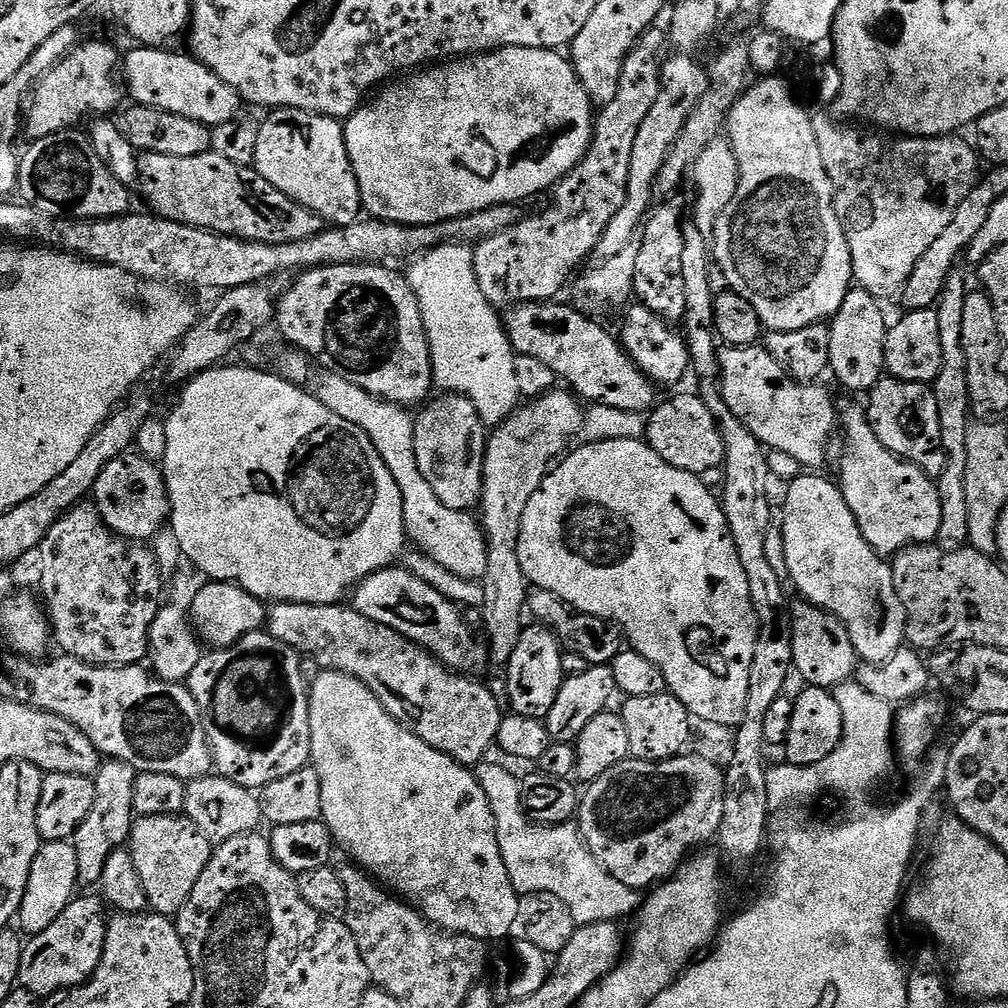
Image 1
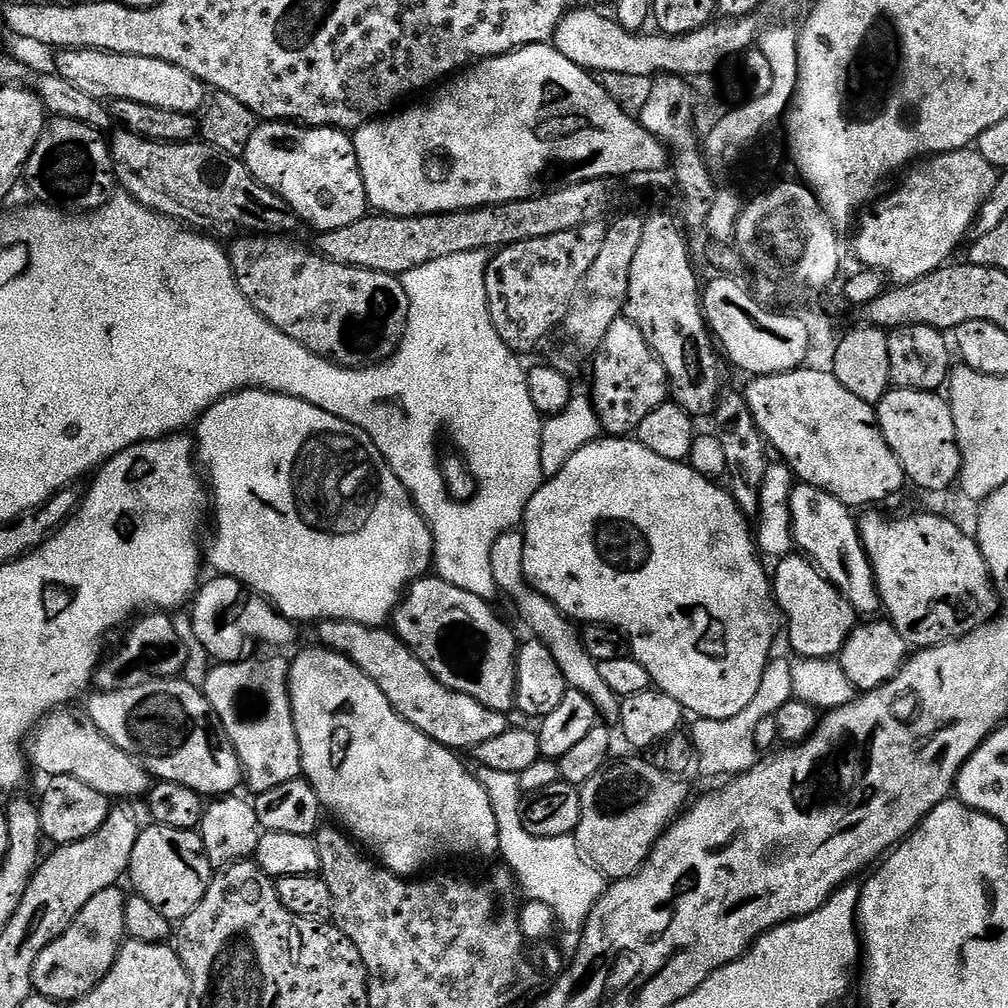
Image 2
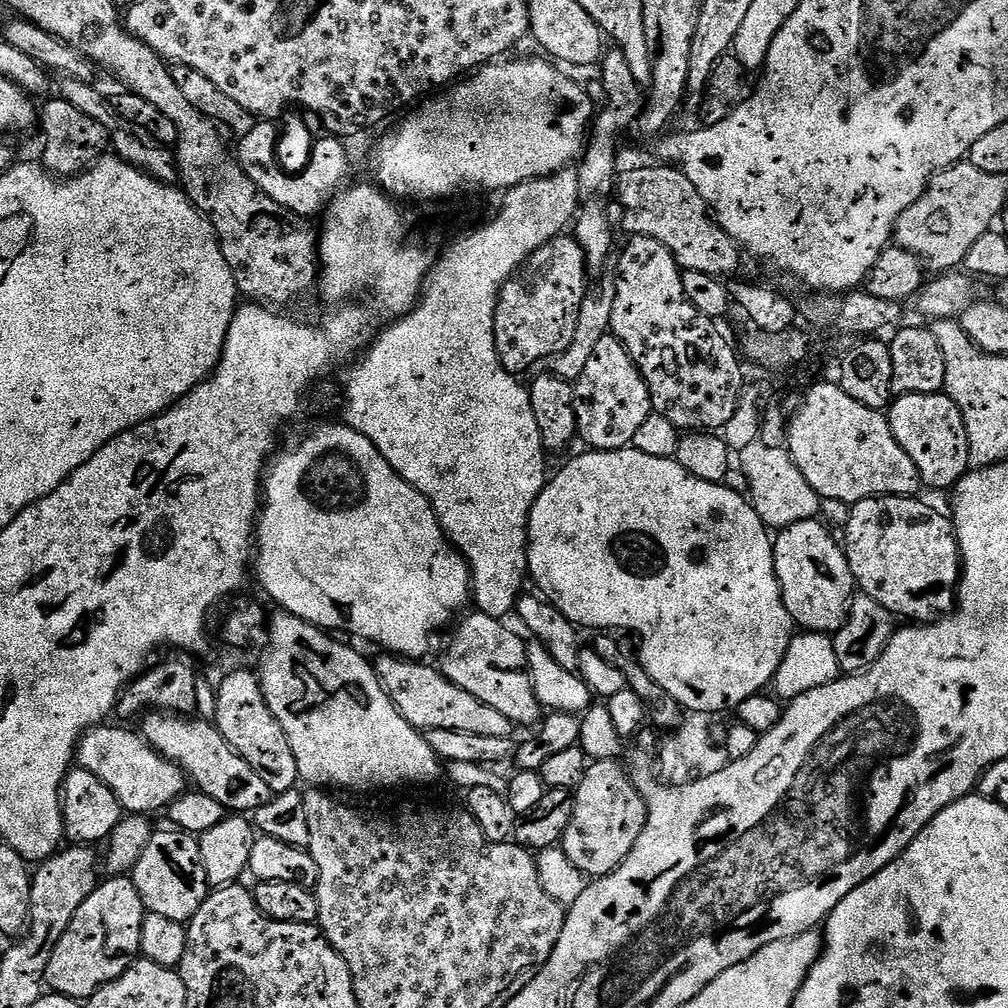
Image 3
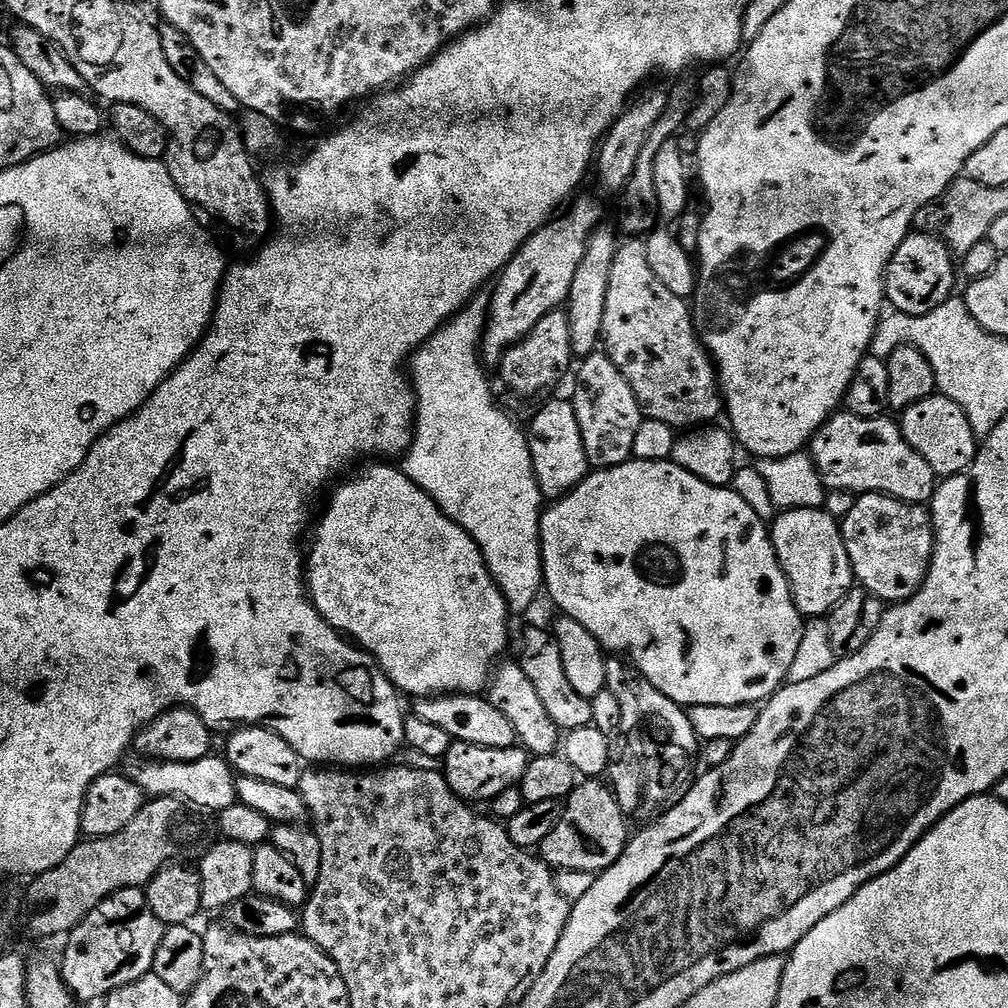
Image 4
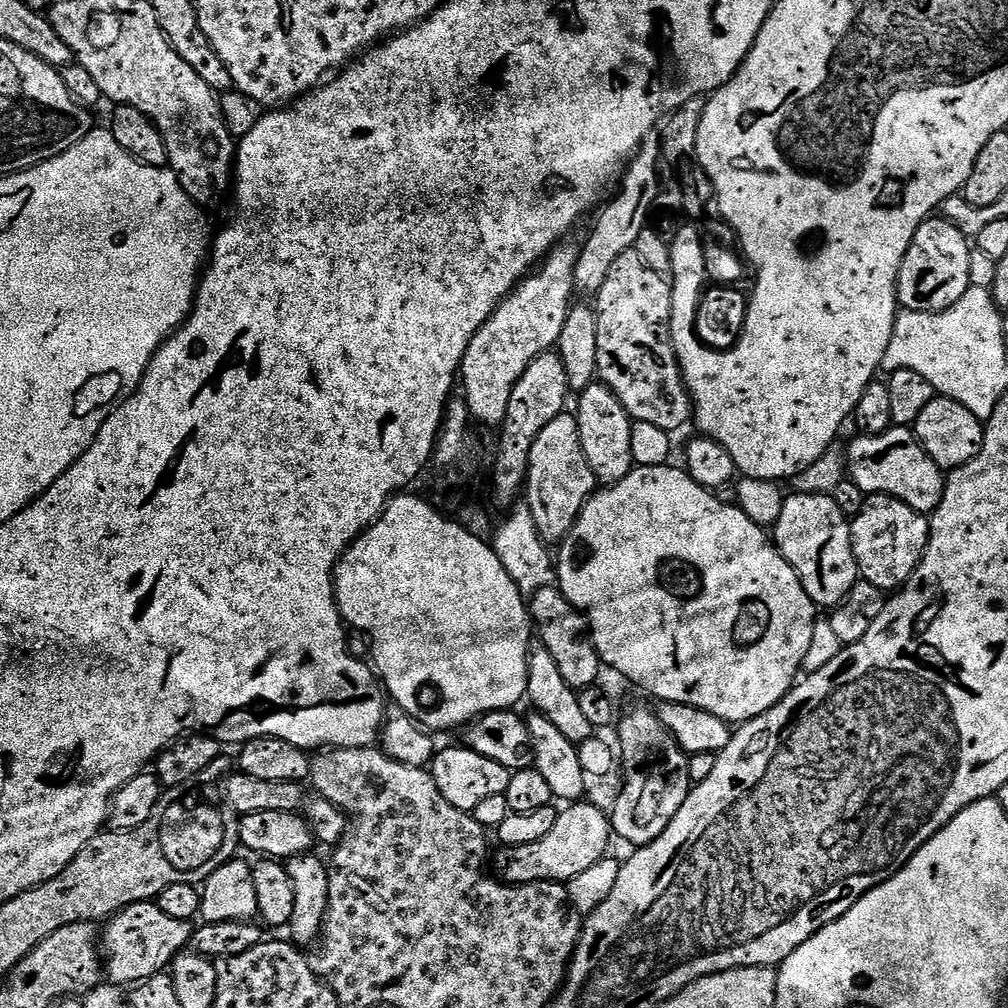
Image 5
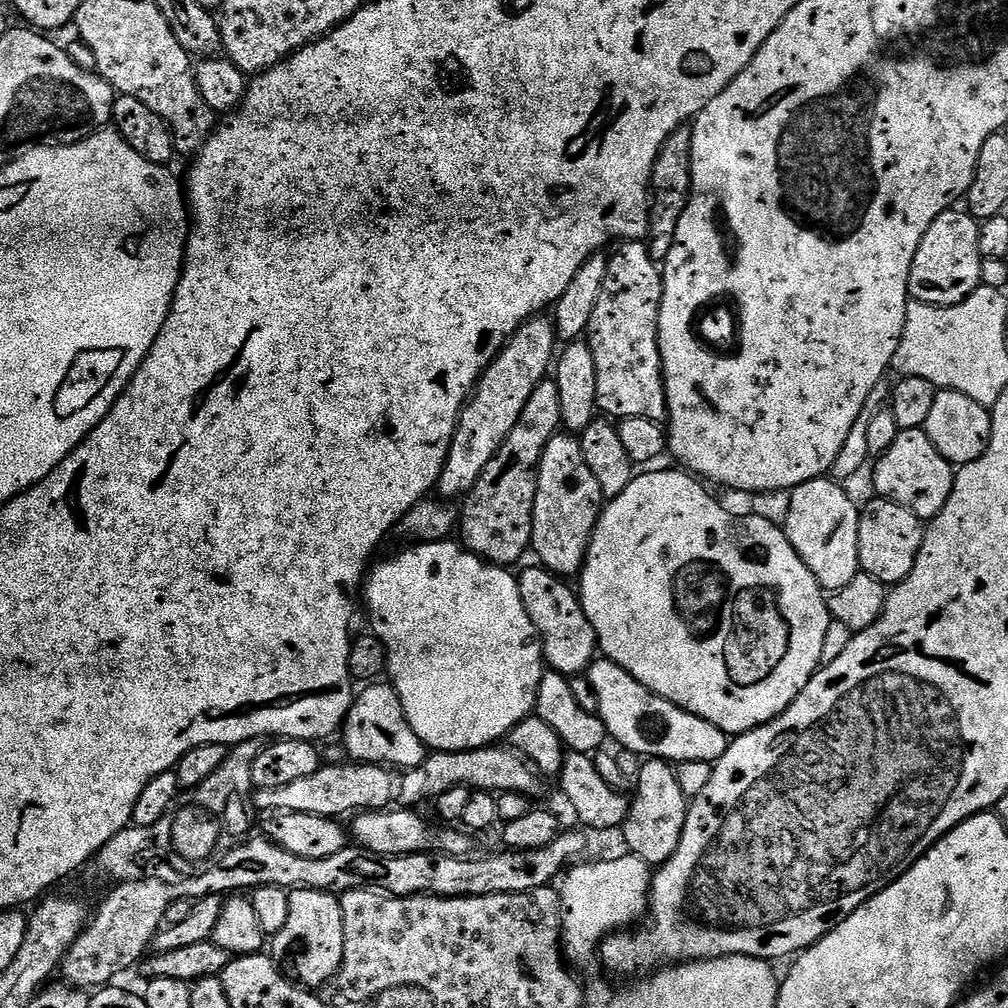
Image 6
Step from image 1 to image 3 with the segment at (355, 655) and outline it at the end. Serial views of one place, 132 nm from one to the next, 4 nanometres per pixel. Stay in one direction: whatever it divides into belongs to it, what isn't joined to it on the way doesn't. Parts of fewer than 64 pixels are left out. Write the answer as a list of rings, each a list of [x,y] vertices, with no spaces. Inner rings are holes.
[[[381,655],[374,667],[380,685],[394,702],[394,706],[410,722],[421,730],[458,730],[462,734],[478,734],[482,738],[509,738],[513,735],[514,726],[506,714],[478,702],[474,694],[466,694],[454,682],[450,682],[439,667],[428,665],[428,662],[405,660],[402,656]]]

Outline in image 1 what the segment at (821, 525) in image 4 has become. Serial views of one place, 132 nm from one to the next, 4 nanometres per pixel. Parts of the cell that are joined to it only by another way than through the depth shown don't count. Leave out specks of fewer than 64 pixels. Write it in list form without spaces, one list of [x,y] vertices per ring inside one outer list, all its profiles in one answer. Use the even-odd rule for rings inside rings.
[[[797,599],[796,605],[791,605],[790,615],[792,617],[792,637],[794,638],[794,658],[792,667],[795,675],[804,679],[805,685],[813,688],[835,689],[836,685],[845,683],[853,675],[858,664],[858,657],[854,646],[851,645],[850,634],[847,633],[846,626],[838,617],[824,612],[815,605],[808,603],[805,599]]]

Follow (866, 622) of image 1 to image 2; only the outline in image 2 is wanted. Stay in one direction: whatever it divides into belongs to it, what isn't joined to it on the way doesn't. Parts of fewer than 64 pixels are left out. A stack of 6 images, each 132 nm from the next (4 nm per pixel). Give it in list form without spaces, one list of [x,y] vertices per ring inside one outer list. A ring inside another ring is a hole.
[[[797,483],[791,492],[791,522],[795,547],[812,560],[859,615],[875,615],[882,605],[853,511],[821,488]]]

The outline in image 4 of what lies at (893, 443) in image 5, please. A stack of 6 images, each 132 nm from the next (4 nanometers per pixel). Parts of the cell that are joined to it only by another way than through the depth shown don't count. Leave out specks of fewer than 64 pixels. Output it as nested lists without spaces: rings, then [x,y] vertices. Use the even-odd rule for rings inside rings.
[[[846,410],[837,411],[828,417],[821,428],[816,431],[816,436],[810,445],[812,461],[816,463],[818,474],[822,478],[825,489],[836,492],[856,492],[855,494],[867,494],[878,492],[882,496],[892,496],[896,500],[904,500],[907,504],[927,505],[936,493],[938,478],[934,470],[930,470],[930,462],[922,458],[922,454],[915,452],[906,442],[899,423],[895,419],[858,418]]]

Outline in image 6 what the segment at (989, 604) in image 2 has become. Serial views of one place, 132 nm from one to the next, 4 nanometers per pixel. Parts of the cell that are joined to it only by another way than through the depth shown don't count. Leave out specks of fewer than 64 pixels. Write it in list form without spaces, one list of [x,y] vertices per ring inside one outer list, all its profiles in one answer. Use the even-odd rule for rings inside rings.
[[[872,498],[868,505],[860,508],[860,521],[858,522],[858,558],[860,559],[860,571],[878,578],[886,586],[900,584],[914,570],[914,562],[918,558],[918,550],[922,546],[925,521],[919,520],[906,506],[898,506],[889,500]]]

